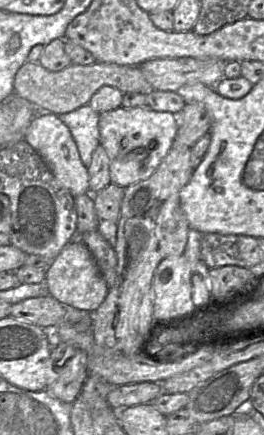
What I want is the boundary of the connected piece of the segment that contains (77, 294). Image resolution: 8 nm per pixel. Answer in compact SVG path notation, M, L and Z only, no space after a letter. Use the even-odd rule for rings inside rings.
M79 239L68 243L50 264L46 279L46 291L64 306L88 312L95 311L104 301L108 286L86 245Z

